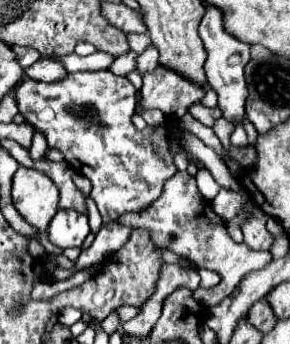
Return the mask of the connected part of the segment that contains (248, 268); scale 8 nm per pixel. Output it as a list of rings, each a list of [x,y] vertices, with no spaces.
[[[179,172],[173,178],[169,178],[163,186],[161,198],[157,198],[157,202],[153,202],[153,206],[149,206],[149,210],[141,210],[137,214],[133,214],[133,212],[123,214],[119,218],[119,222],[125,226],[131,226],[131,228],[149,228],[153,240],[159,246],[193,260],[199,268],[219,272],[223,276],[221,284],[217,284],[211,290],[195,290],[193,292],[197,302],[205,308],[217,306],[225,296],[229,296],[235,290],[235,286],[249,272],[265,268],[271,260],[271,252],[251,250],[249,246],[237,244],[231,240],[231,236],[227,234],[227,228],[225,228],[225,222],[213,212],[211,204],[201,198],[201,194],[197,192],[197,186],[195,186],[195,178],[189,176],[187,172]]]

